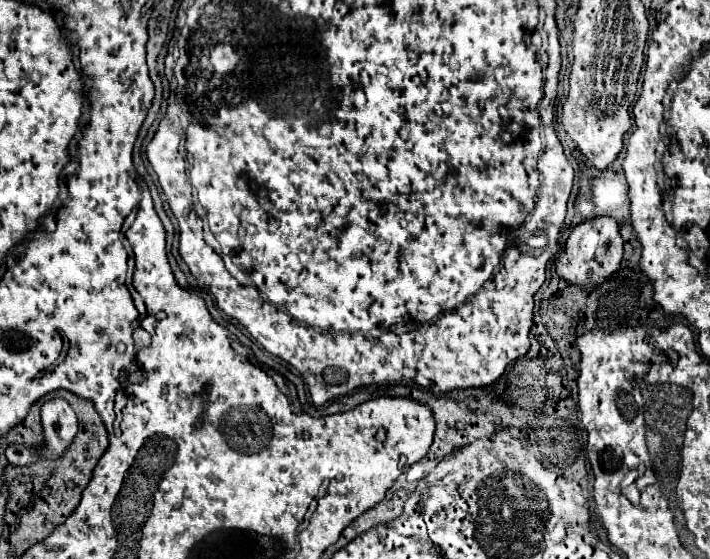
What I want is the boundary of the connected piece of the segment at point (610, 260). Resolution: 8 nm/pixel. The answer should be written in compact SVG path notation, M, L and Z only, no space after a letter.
M601 215L601 217L581 221L571 229L569 239L565 243L565 251L557 261L557 273L569 283L595 289L607 277L611 277L615 269L619 269L621 257L623 257L623 239L619 233L619 223L615 217Z

